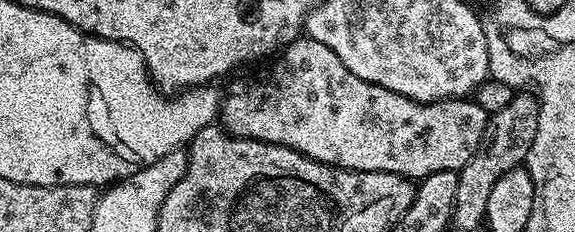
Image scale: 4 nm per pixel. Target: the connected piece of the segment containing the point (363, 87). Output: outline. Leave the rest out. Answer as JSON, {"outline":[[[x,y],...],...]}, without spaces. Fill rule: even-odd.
{"outline":[[[302,36],[300,38],[296,38],[289,46],[284,47],[280,51],[279,59],[281,58],[281,63],[278,64],[274,70],[269,70],[266,72],[262,78],[241,78],[238,82],[233,82],[229,86],[229,95],[224,95],[221,98],[221,108],[219,111],[219,122],[224,129],[228,130],[230,134],[235,138],[250,138],[251,140],[259,140],[260,142],[270,142],[271,144],[275,144],[276,146],[286,146],[287,148],[291,148],[295,152],[299,152],[300,154],[306,154],[308,158],[311,160],[315,160],[316,162],[322,162],[323,164],[327,164],[328,166],[338,166],[339,168],[343,168],[344,170],[358,170],[359,172],[391,172],[392,174],[398,174],[399,176],[403,176],[404,178],[410,180],[420,180],[426,178],[427,176],[431,176],[435,172],[447,172],[448,170],[461,170],[465,165],[471,160],[471,156],[475,156],[475,152],[479,148],[479,144],[483,140],[483,132],[487,128],[487,124],[489,123],[490,114],[485,111],[480,104],[475,100],[470,100],[469,98],[448,98],[445,102],[416,102],[415,100],[411,100],[407,96],[399,96],[399,92],[391,92],[391,88],[383,88],[379,84],[371,84],[367,80],[359,80],[359,76],[355,76],[355,72],[351,72],[351,68],[347,68],[347,64],[343,64],[343,60],[339,60],[339,56],[335,56],[335,52],[331,52],[331,48],[327,48],[327,44],[319,44],[319,40],[315,40],[314,38],[310,38],[308,36]]]}

